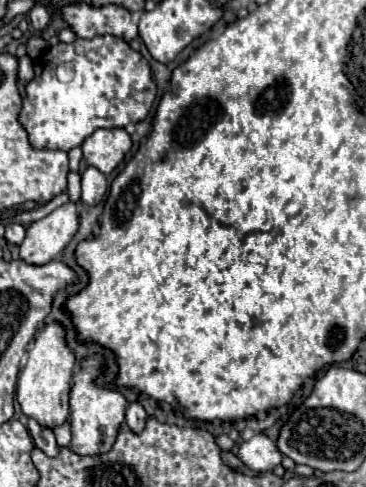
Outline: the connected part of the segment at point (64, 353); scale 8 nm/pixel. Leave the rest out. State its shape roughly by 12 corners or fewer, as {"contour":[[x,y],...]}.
{"contour":[[66,328],[38,332],[18,376],[28,418],[54,428],[68,420],[76,356]]}

